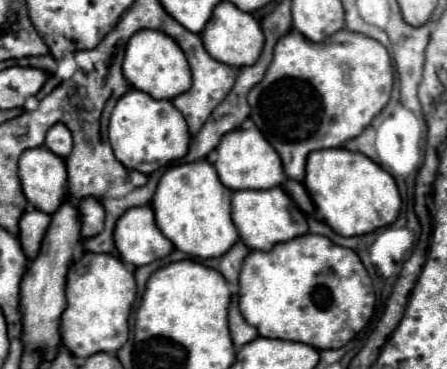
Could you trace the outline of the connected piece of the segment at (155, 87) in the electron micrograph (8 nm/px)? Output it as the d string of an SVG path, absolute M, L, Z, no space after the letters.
M140 30L128 40L122 70L124 70L126 80L134 88L138 88L154 98L164 98L164 100L172 100L172 98L184 94L192 84L190 66L188 66L188 60L184 56L182 48L178 46L178 42L172 36L158 32L158 30Z

